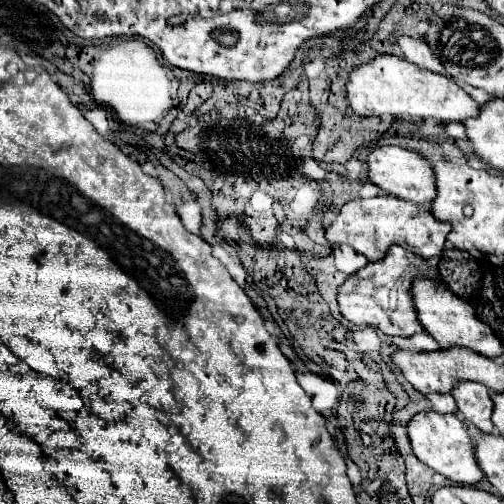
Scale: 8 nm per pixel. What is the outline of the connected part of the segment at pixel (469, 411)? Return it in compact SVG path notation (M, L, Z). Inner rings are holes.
M467 381L451 393L457 401L459 415L463 415L465 421L473 423L477 429L483 433L493 433L495 425L491 423L491 413L493 413L493 401L489 397L489 389L485 385Z

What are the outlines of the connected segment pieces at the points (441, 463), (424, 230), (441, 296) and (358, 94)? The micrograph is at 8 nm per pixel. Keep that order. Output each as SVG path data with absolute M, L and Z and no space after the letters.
M435 411L429 413L417 413L409 427L409 439L411 439L411 447L415 457L429 465L433 471L445 475L447 479L451 479L457 485L475 485L483 479L483 471L475 459L475 443L467 431L467 425L453 413L449 415L441 415Z
M379 195L373 199L357 199L343 205L337 219L325 231L325 237L331 245L345 243L353 249L359 249L359 253L363 253L369 261L381 261L391 245L403 245L405 249L419 253L425 259L441 259L449 231L451 225L437 221L429 205L415 205L393 195Z
M419 277L419 281L415 281L415 285L411 289L411 295L415 297L415 307L417 307L421 325L441 345L441 349L465 347L465 349L481 353L481 355L485 355L489 359L495 359L495 357L499 357L503 353L503 345L493 335L491 327L485 325L477 317L477 311L465 299L453 295L443 283Z
M379 55L373 61L359 65L351 73L351 81L347 85L347 99L357 115L395 115L395 117L411 117L411 119L435 119L439 123L451 123L477 117L479 105L477 101L465 93L455 81L431 73L427 69L419 69L411 65L407 59Z

